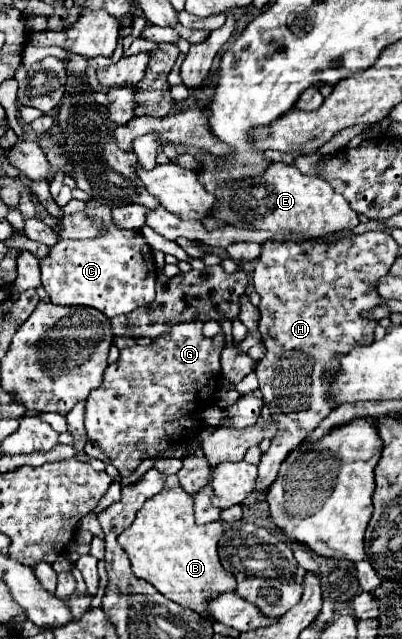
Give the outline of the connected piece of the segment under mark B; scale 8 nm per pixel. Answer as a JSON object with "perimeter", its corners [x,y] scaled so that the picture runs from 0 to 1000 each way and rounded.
{"perimeter":[[[450,759],[410,762],[396,775],[371,781],[336,806],[336,815],[301,831],[296,853],[311,859],[331,897],[371,909],[415,937],[480,953],[515,966],[510,941],[545,928],[585,925],[585,903],[555,890],[540,850],[550,844],[550,818],[490,822],[480,809],[480,778]]]}

